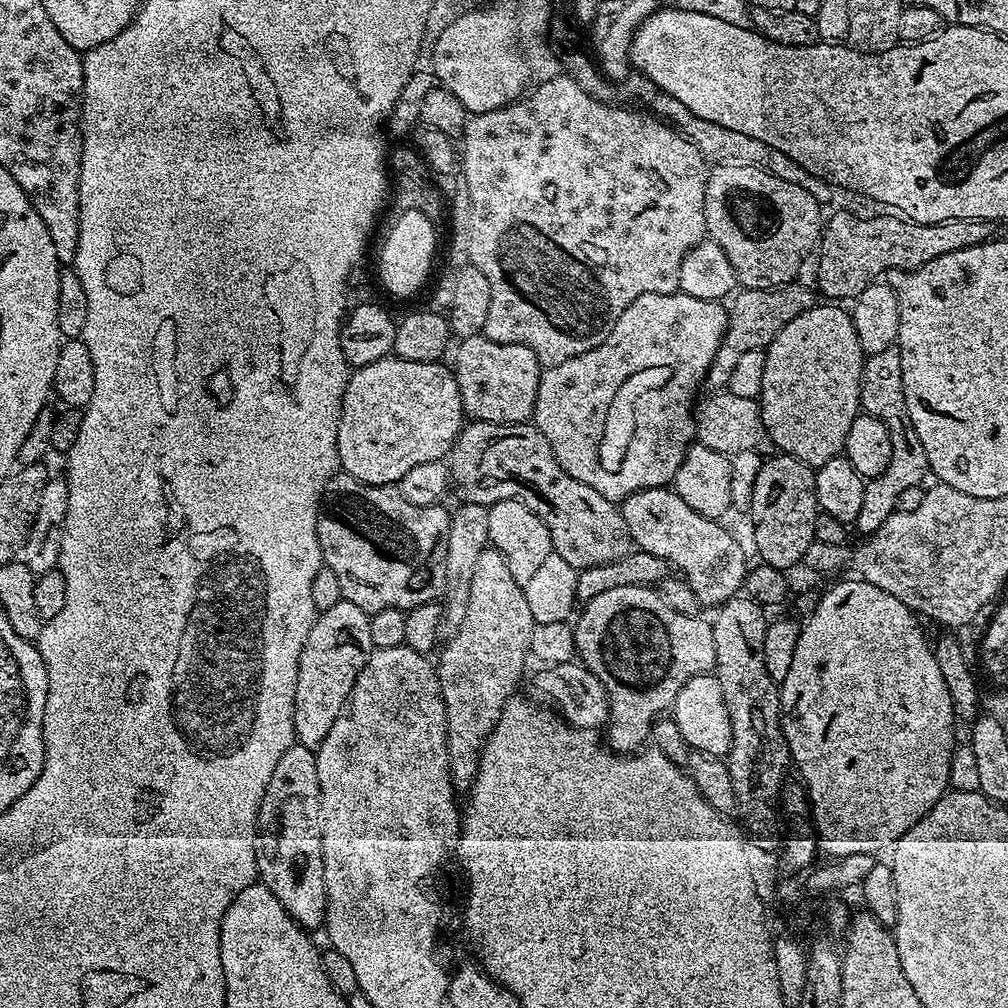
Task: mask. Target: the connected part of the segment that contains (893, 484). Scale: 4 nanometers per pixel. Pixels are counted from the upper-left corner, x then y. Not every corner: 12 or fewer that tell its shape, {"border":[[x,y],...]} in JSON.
{"border":[[899,347],[864,361],[860,406],[890,433],[855,531],[878,530],[929,475],[902,390]]}

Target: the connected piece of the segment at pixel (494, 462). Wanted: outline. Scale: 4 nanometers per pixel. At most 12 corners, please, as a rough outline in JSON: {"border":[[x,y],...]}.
{"border":[[465,423],[463,503],[517,500],[577,570],[633,547],[613,501],[570,478],[535,423]]}

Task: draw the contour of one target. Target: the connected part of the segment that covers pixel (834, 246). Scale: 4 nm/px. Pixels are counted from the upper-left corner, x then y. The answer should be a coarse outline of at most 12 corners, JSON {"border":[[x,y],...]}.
{"border":[[828,216],[815,287],[851,301],[993,239],[991,220],[921,227]]}

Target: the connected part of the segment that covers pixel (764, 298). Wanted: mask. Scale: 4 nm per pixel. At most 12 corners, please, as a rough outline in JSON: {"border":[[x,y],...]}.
{"border":[[800,283],[745,288],[706,377],[727,389],[746,350],[767,349],[786,322],[816,307]]}

